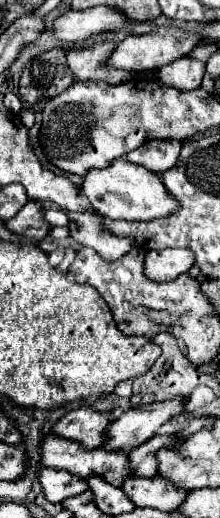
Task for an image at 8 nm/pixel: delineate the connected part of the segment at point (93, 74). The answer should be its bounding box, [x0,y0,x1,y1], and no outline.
[67,43,131,83]

